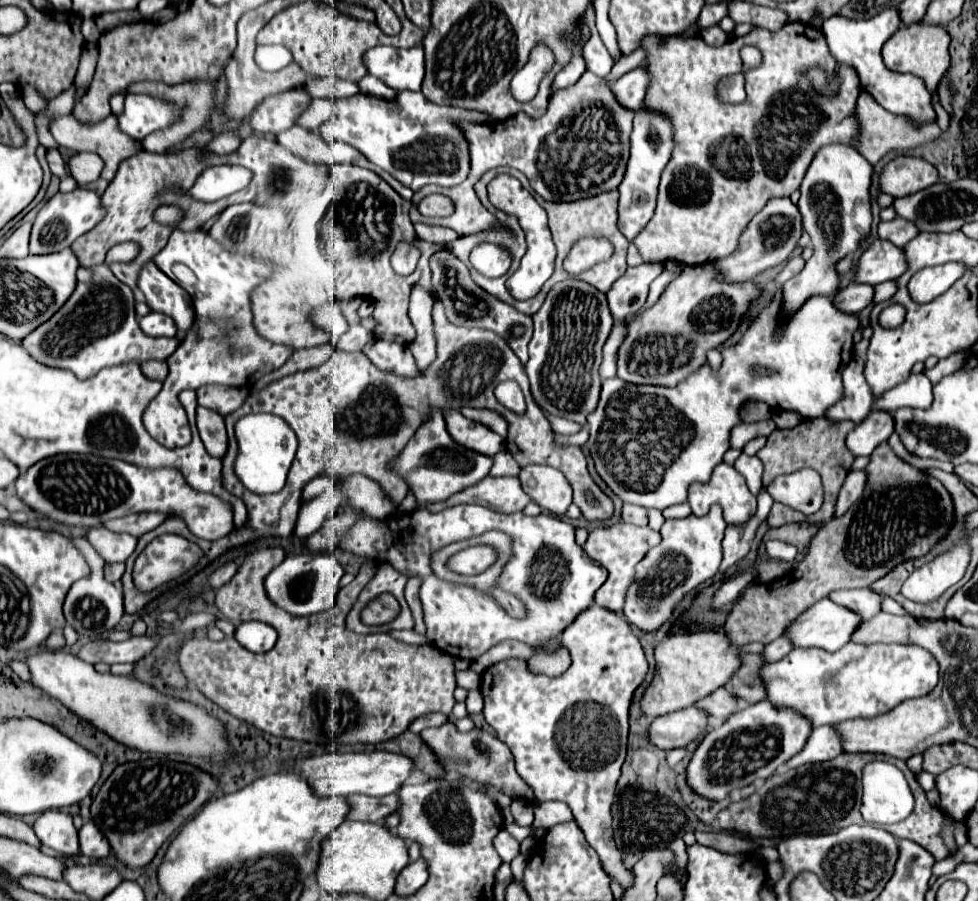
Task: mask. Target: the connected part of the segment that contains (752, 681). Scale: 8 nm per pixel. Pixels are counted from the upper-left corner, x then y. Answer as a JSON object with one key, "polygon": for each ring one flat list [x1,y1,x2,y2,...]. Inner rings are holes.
{"polygon":[[743,654,741,656,741,668,733,674,729,684,725,684,727,690,733,690,733,694,739,700,745,700,749,704,761,702,765,698,765,690,759,678,761,670,761,658,757,654]]}

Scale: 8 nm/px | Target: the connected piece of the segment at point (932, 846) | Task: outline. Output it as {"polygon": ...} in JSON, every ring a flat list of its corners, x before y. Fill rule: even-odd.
{"polygon":[[893,758,891,762,905,774,911,792,915,796,915,810,907,820,893,824,889,832,895,838,907,838,917,842,927,852,931,852,935,860,947,858,951,852,941,834,943,834,943,826,949,822,949,816,945,816,945,812,941,812,937,806,929,804,929,800,925,798,925,790,919,786,919,782,915,780,915,774,905,766,903,760]]}

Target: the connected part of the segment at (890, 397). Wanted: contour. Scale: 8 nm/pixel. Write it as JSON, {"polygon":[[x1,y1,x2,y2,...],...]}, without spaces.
{"polygon":[[911,374,905,384,899,384,897,388,891,388,889,392,883,392,875,400,875,410,895,412,895,408,909,406,909,408,929,408,933,404,933,384,929,378,921,374]]}

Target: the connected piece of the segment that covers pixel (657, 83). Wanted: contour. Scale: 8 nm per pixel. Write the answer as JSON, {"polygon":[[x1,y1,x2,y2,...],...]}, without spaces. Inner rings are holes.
{"polygon":[[785,24,777,32,755,28,751,34,727,40,719,48,711,48,709,44,705,44,705,40,701,40,701,36,687,38,651,34,645,36,639,46,647,54,641,68,647,66,649,72,653,70,653,80,649,86,649,94,645,94,643,106,653,112,663,112,663,116,669,116,673,124,673,152,669,164,661,174,655,214,641,230,641,234,633,240,645,262,677,260,683,264,705,264,729,256,737,248,741,230,757,212,761,212,767,200,771,200,773,196,790,196,791,201,797,204,803,176,821,146,831,142,855,142,859,130,855,118,855,102,861,92,859,78,855,68,837,64,837,60,833,60,821,29,805,24],[743,46,759,48,763,56,759,66,749,70,743,68,743,60,739,54],[811,64,821,64,829,72,839,70,843,82,835,100,819,96,805,80,797,80,797,72],[739,72,743,72,745,76,747,102,721,102,717,96,719,80,723,76]]}

